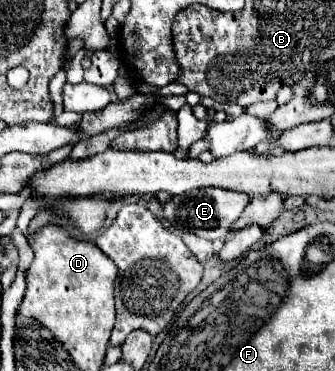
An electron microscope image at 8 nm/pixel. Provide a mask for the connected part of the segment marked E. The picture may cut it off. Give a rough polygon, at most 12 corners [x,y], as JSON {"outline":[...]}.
{"outline":[[202,187],[162,205],[176,229],[208,241],[228,237],[250,201]]}

